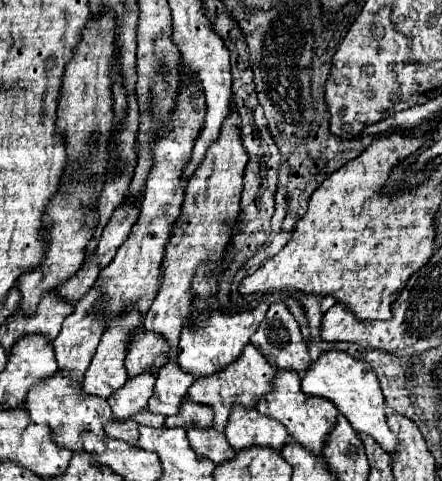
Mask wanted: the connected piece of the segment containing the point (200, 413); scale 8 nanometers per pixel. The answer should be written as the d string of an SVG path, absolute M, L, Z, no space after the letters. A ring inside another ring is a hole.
M185 397L181 407L179 407L179 413L167 417L165 425L167 427L185 427L185 429L191 425L193 427L211 427L211 417L213 417L211 407L193 403Z

